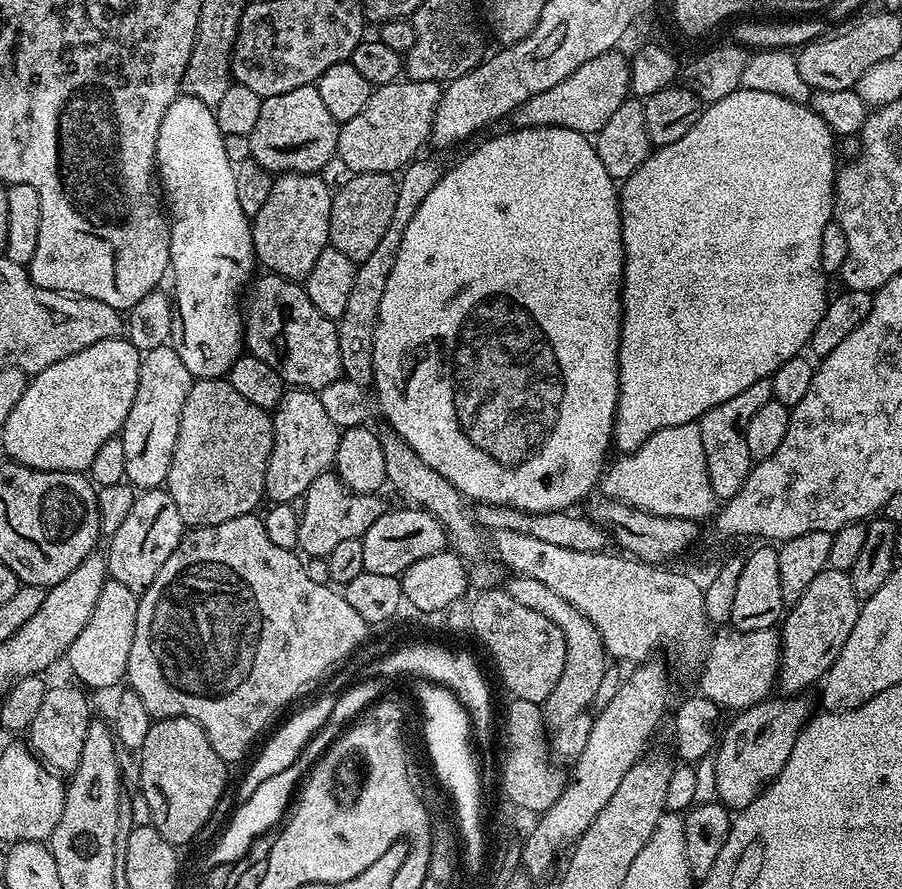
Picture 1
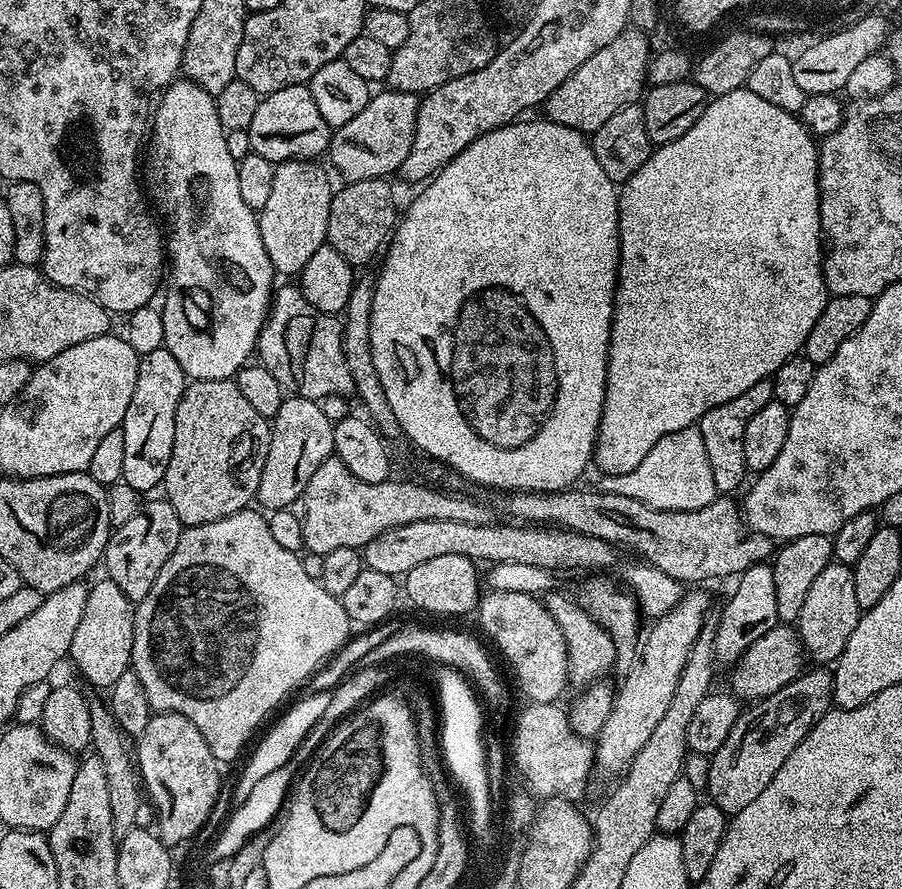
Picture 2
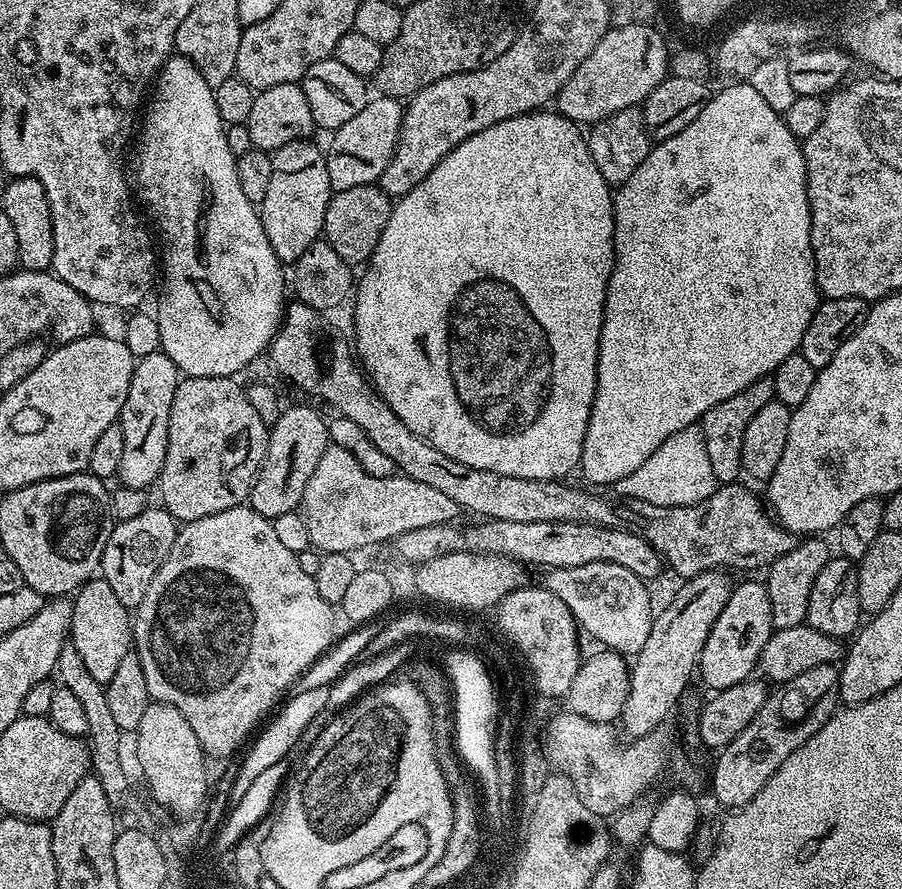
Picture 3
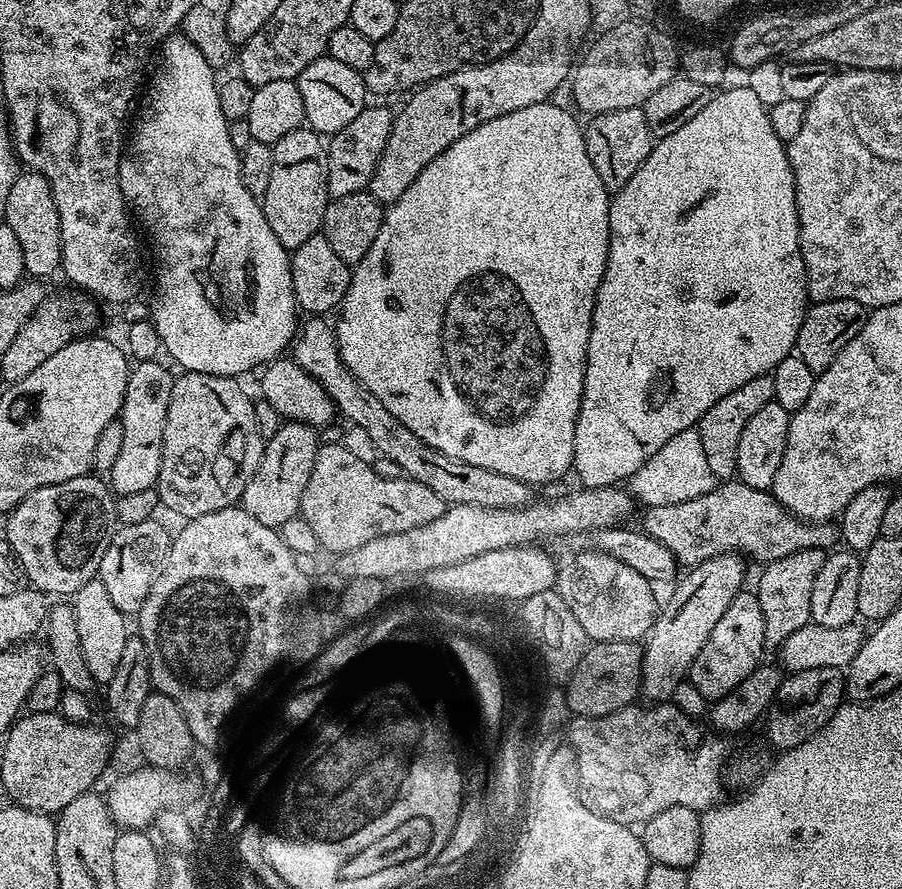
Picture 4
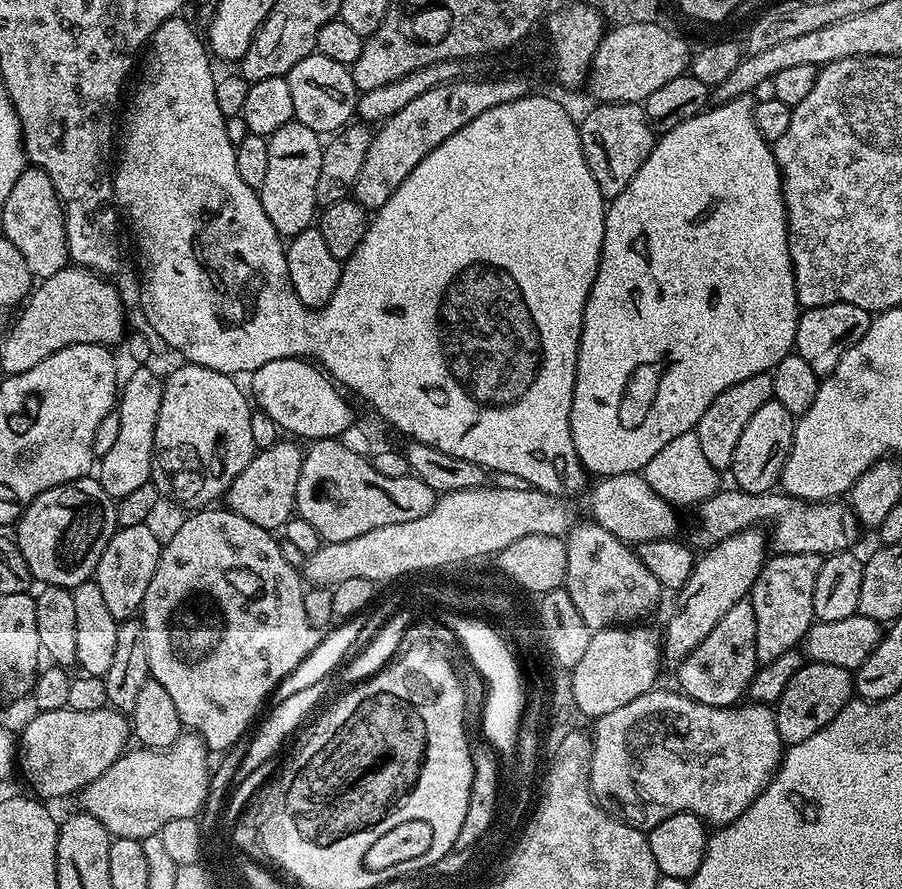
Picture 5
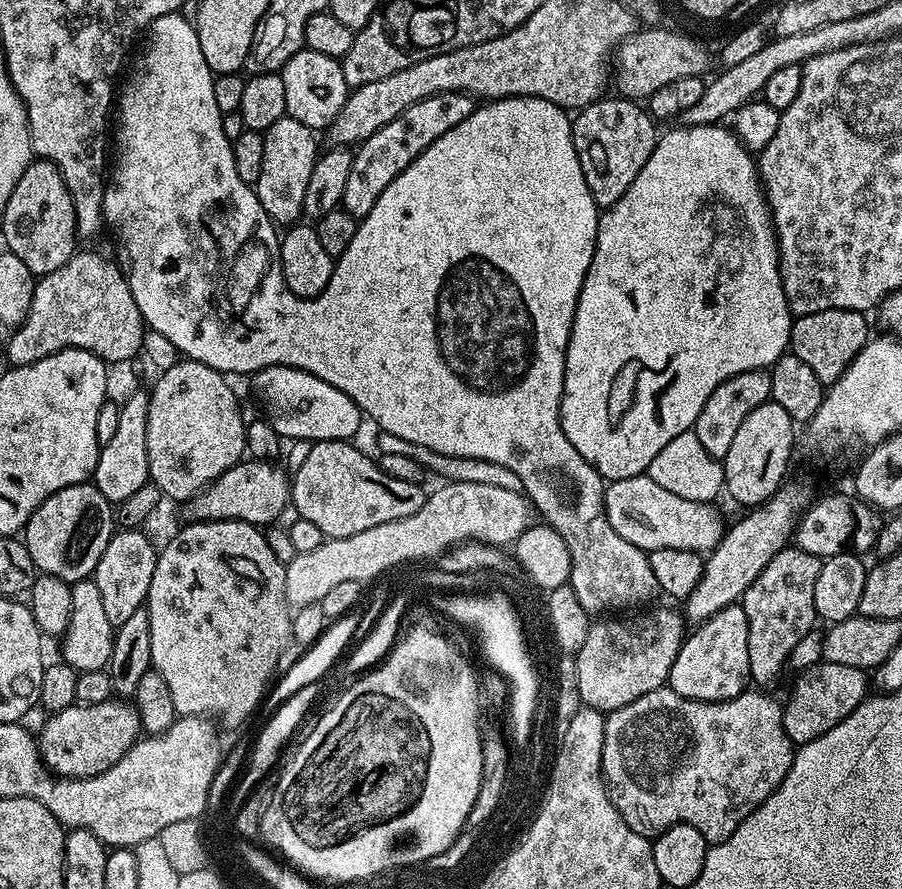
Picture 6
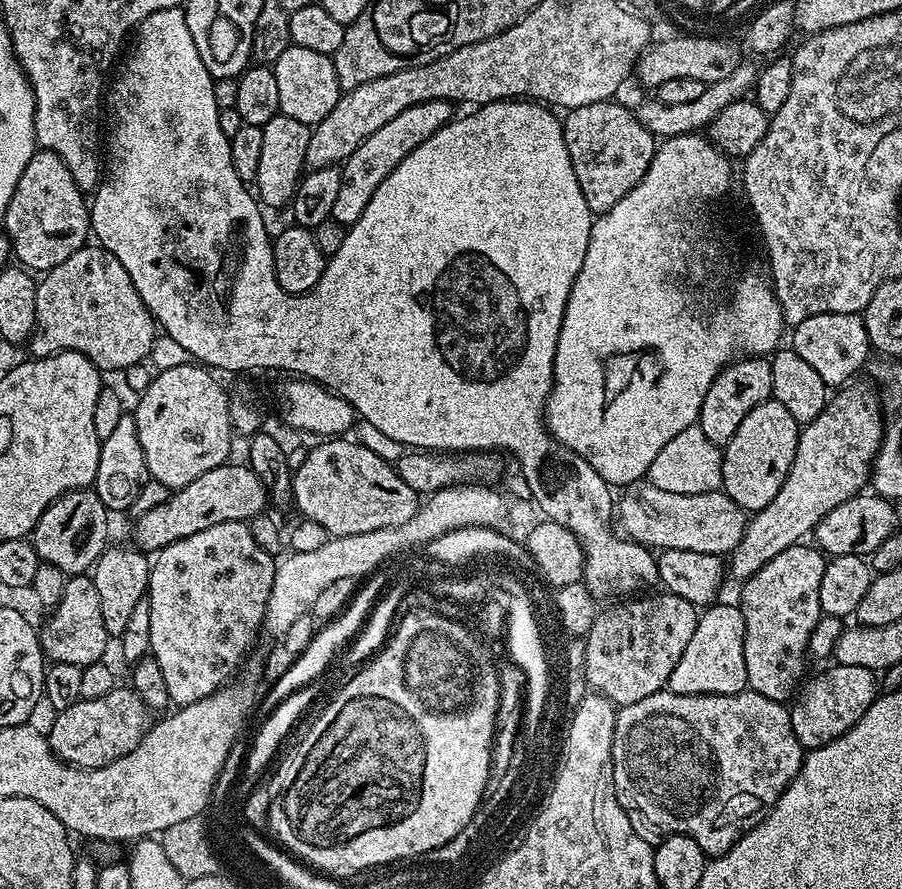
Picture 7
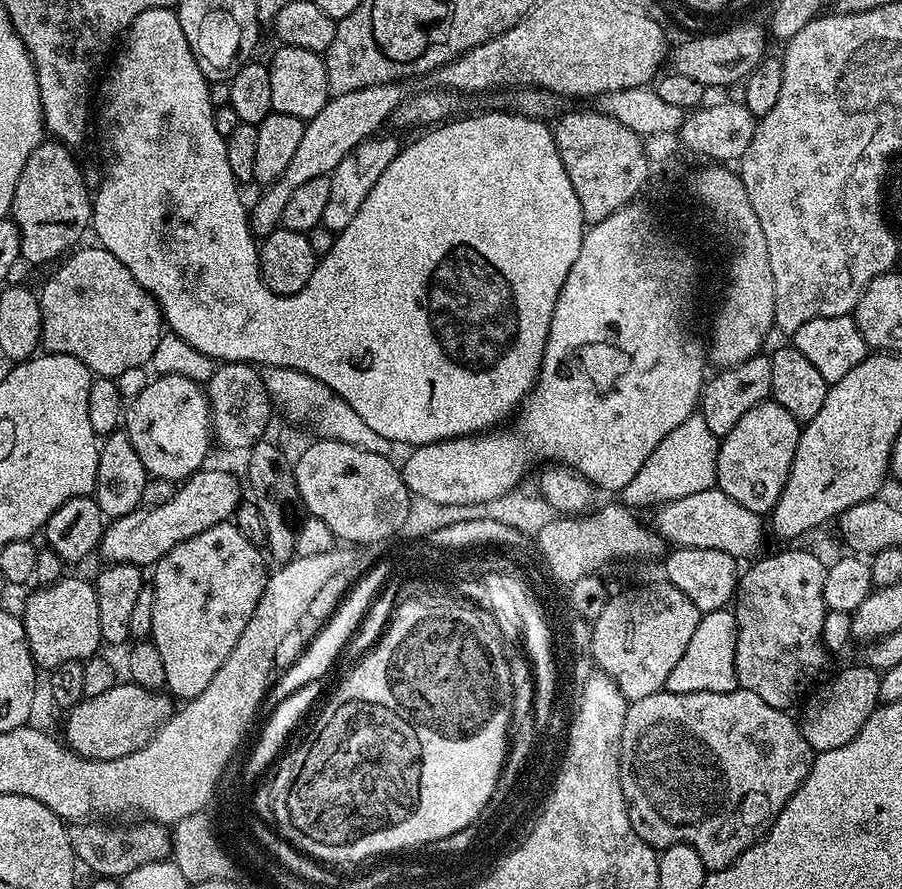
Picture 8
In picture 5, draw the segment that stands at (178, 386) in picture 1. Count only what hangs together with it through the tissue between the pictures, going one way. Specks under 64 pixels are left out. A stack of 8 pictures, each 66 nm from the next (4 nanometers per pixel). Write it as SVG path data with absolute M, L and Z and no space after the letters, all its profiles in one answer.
M136 366L129 374L128 381L123 381L122 387L118 392L118 407L115 409L118 414L118 438L105 456L98 460L98 479L102 490L111 496L113 500L121 500L126 494L133 490L138 490L138 486L149 483L152 480L152 459L154 458L154 430L158 426L158 410L162 407L162 390L164 380L162 376L152 369L152 366Z

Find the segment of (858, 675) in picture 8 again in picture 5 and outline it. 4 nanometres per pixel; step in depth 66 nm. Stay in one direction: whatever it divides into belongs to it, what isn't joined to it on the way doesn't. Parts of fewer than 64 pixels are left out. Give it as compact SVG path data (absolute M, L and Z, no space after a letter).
M805 663L791 678L774 708L780 739L790 745L810 738L843 710L853 694L854 678L849 669L830 663Z

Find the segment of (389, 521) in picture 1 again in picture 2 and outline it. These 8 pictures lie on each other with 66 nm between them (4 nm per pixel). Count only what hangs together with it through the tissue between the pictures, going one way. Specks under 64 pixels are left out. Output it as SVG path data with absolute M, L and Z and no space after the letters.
M434 518L426 522L410 522L406 526L394 526L378 534L378 538L374 538L363 548L363 563L370 570L378 570L382 574L403 578L410 570L414 570L414 566L422 566L422 562L439 558L445 554L462 554L470 557L473 562L497 560L500 564L525 564L528 568L586 568L588 566L608 566L616 560L615 554L612 553L614 545L610 540L594 538L581 532L570 532L561 526L525 526L520 522L507 523L467 524Z

